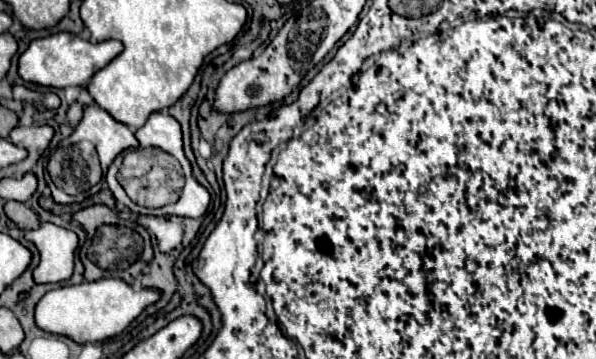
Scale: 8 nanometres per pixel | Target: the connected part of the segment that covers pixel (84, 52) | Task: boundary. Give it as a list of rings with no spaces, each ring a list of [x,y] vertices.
[[[59,32],[47,38],[37,38],[29,44],[29,48],[19,56],[19,76],[25,82],[47,86],[47,88],[67,88],[67,86],[81,86],[85,84],[97,70],[109,64],[119,52],[123,44],[119,40],[105,40],[105,42],[89,42],[81,40],[75,34]]]

